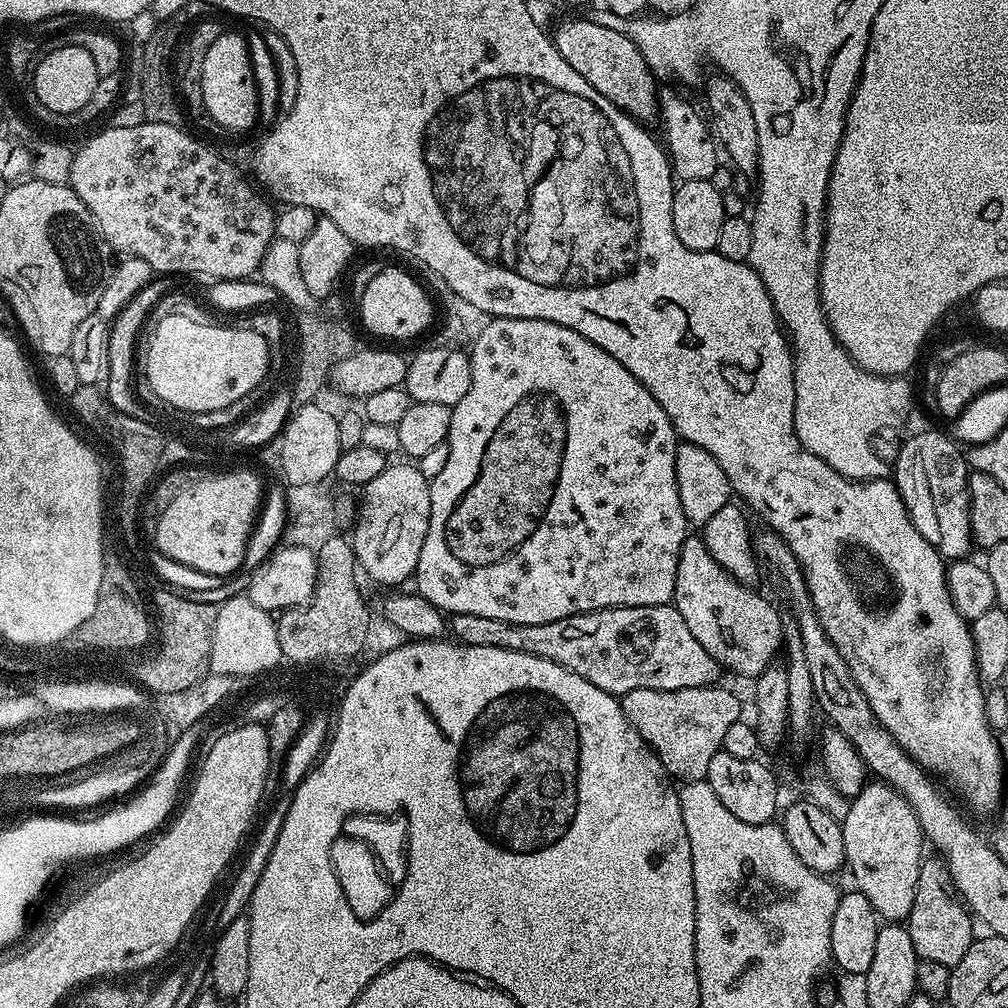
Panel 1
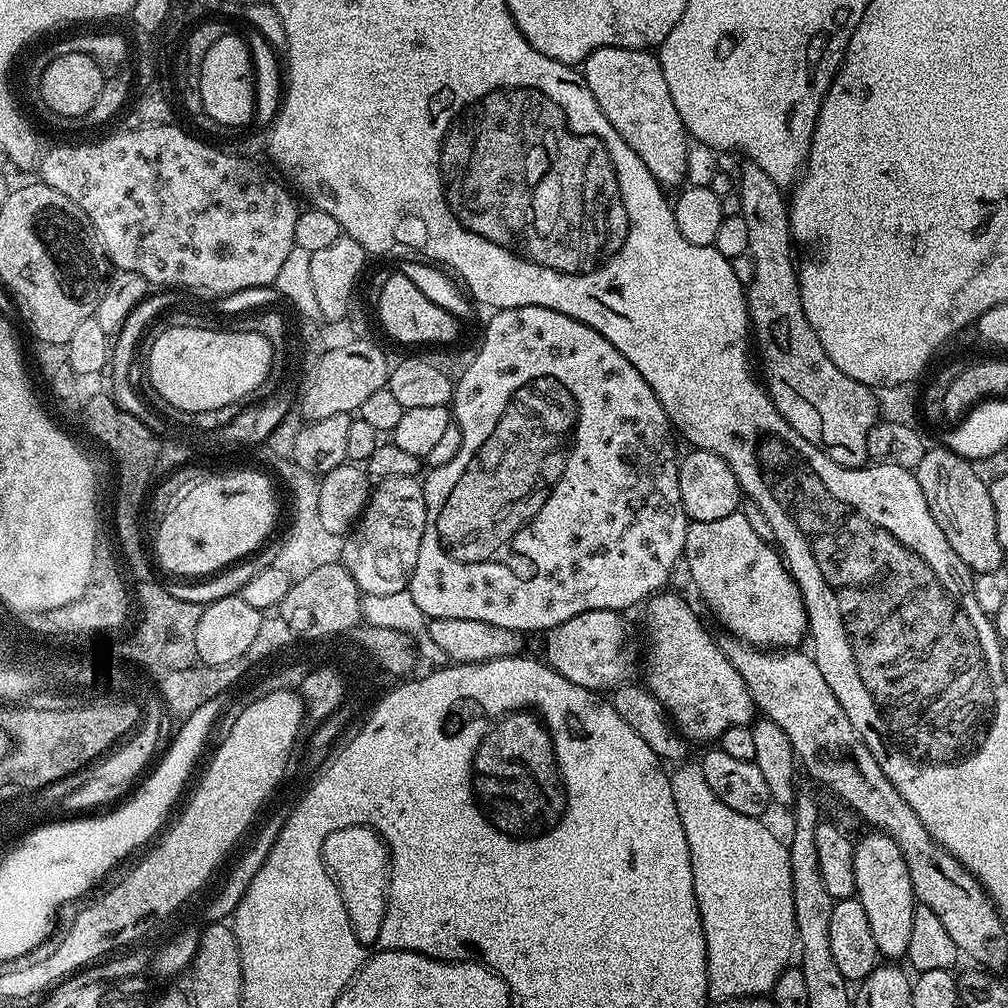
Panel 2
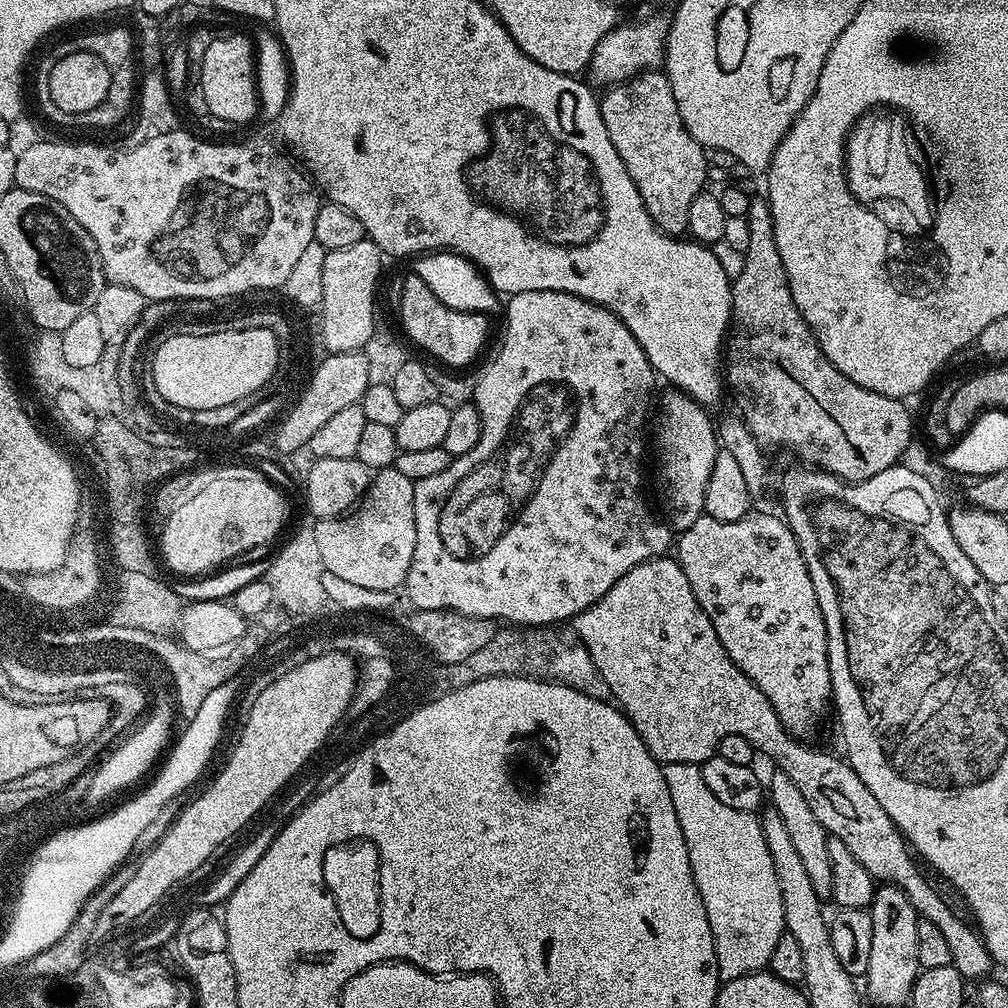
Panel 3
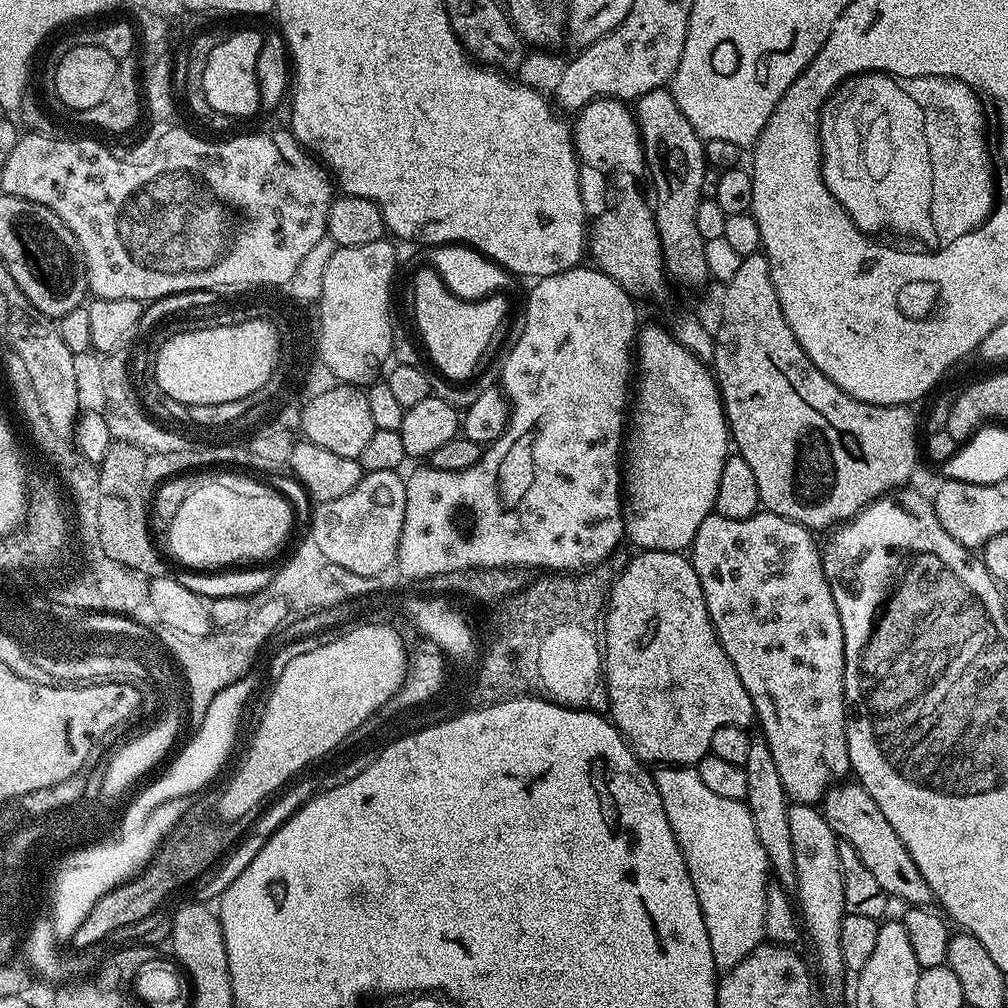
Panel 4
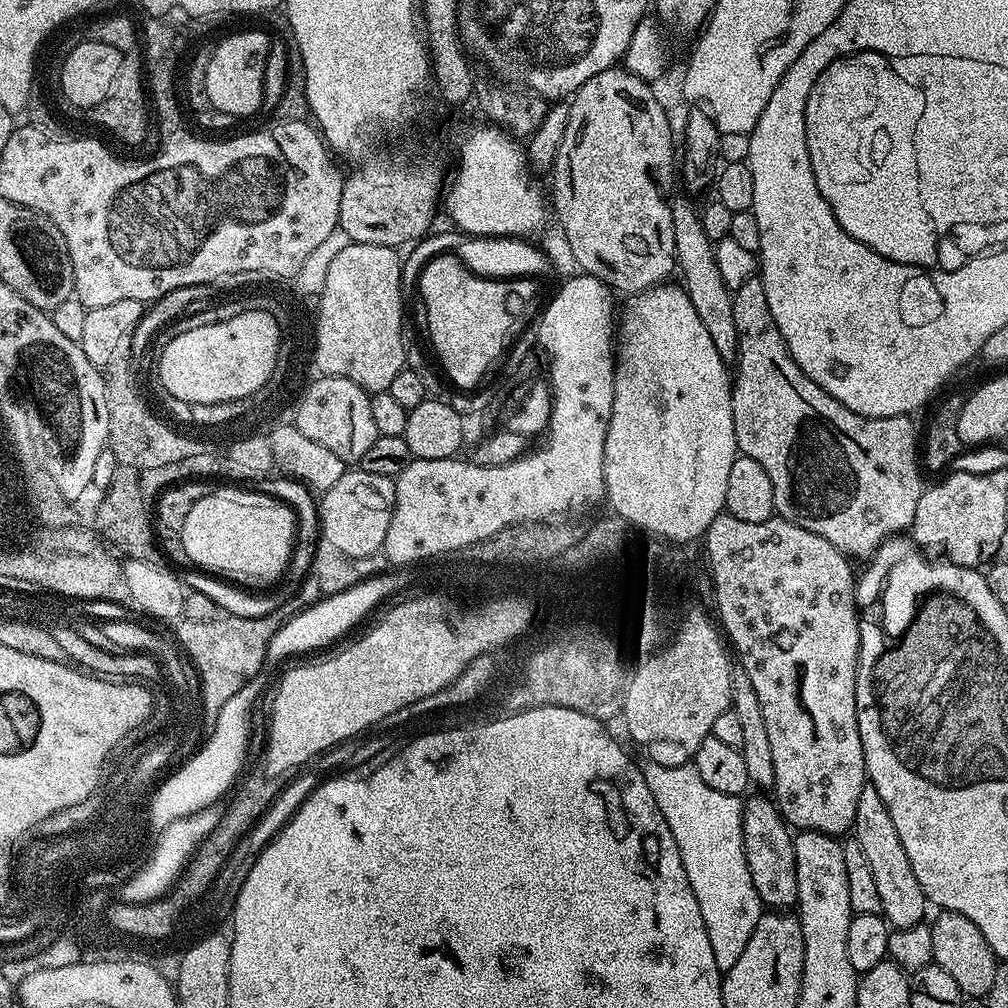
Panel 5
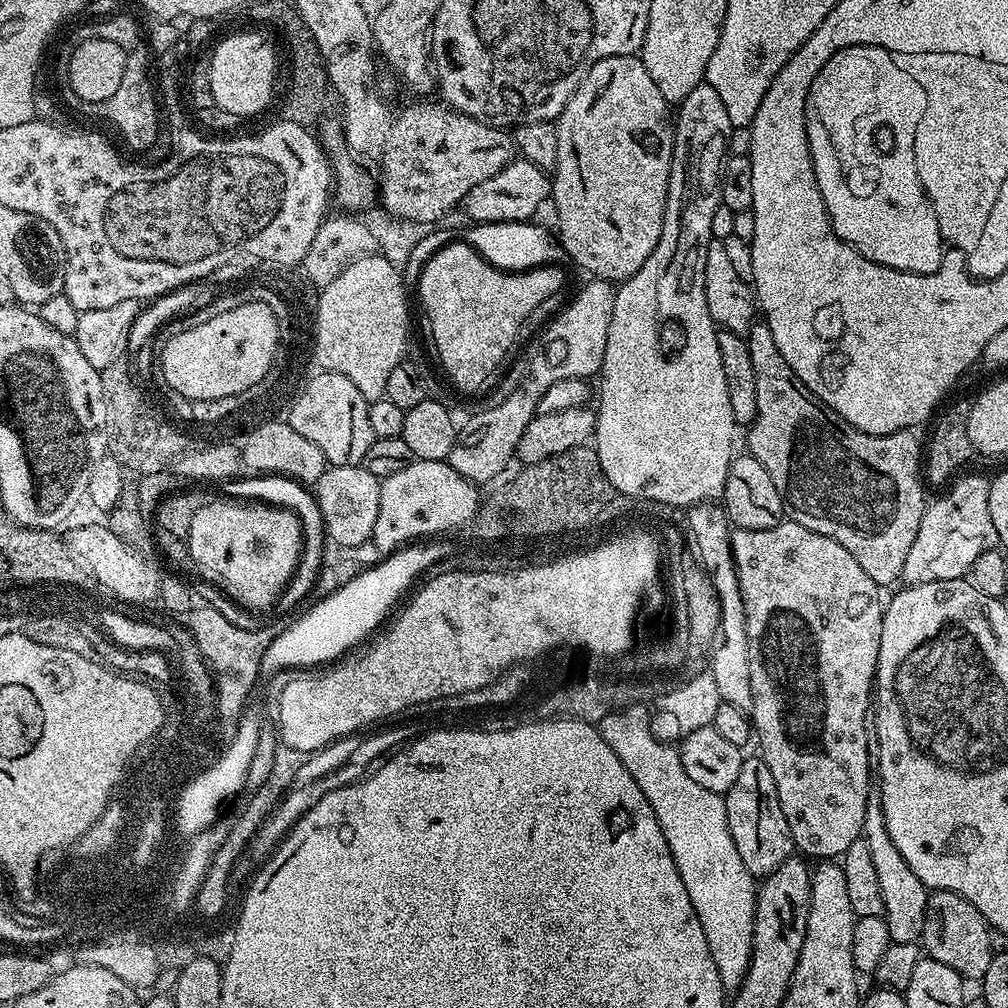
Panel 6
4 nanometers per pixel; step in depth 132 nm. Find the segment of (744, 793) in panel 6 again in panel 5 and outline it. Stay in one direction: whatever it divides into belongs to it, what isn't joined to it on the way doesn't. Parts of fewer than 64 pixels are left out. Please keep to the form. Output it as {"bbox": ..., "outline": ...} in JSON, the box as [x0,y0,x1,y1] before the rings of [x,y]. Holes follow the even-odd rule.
{"bbox":[742,795,798,910],"outline":[[[749,795],[744,800],[742,818],[744,849],[746,862],[750,866],[750,878],[754,882],[754,890],[758,890],[761,905],[772,910],[788,910],[796,904],[798,898],[794,832],[788,821],[780,815],[780,809],[771,795],[756,795],[760,796]]]}

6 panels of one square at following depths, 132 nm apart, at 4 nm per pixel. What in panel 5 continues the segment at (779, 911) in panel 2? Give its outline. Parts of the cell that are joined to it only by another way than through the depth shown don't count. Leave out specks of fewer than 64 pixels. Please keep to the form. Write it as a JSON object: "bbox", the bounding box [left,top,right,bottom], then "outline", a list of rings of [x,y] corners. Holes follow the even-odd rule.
{"bbox":[642,760,762,973],"outline":[[[648,760],[643,761],[642,771],[646,786],[650,786],[650,794],[654,794],[654,802],[658,802],[658,810],[662,810],[670,826],[670,834],[674,834],[682,866],[686,866],[686,878],[690,878],[694,898],[698,898],[698,910],[702,910],[702,922],[706,922],[706,938],[710,938],[714,962],[718,962],[721,973],[728,972],[730,966],[742,958],[742,950],[746,950],[746,942],[750,942],[750,934],[754,934],[754,926],[758,926],[758,918],[762,915],[760,895],[758,890],[754,890],[750,866],[746,862],[742,830],[744,800],[740,796],[722,794],[722,790],[714,790],[714,786],[706,786],[706,782],[702,782],[702,774],[698,774],[692,762],[659,764],[656,760]]]}

